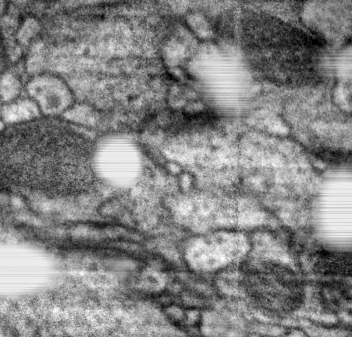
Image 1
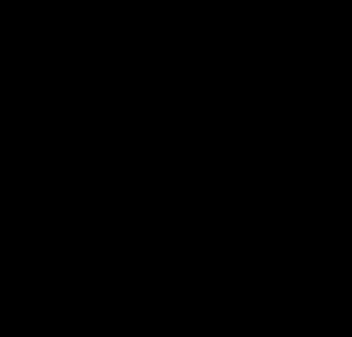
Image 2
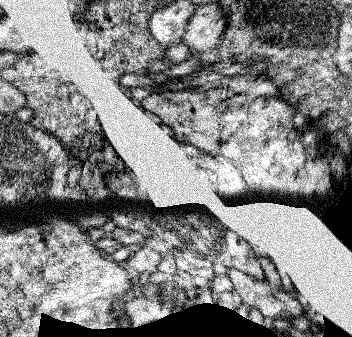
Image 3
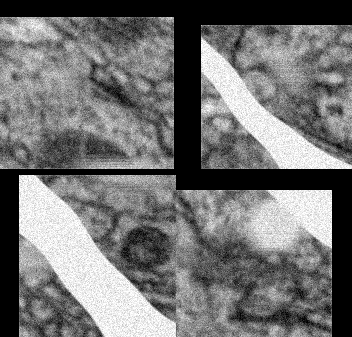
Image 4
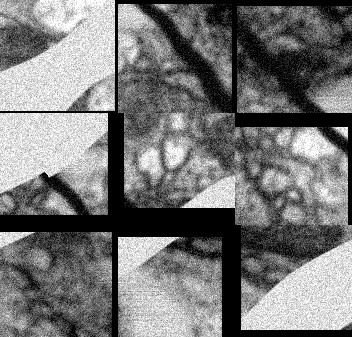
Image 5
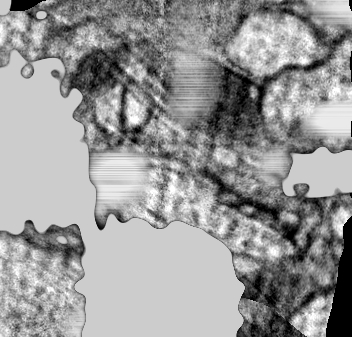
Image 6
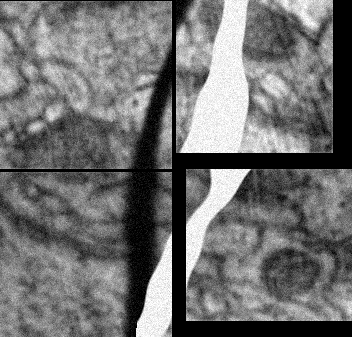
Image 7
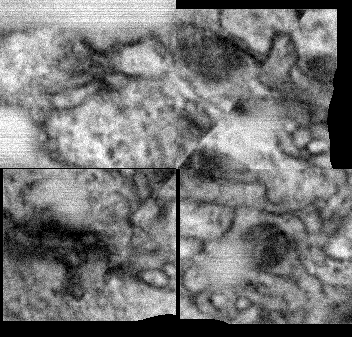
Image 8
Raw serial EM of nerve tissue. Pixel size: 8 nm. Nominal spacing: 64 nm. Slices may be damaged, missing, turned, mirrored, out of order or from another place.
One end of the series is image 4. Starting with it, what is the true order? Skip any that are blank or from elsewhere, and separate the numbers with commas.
4, 8, 7, 1, 3, 6, 5

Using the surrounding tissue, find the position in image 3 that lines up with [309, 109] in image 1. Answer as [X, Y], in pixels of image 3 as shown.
[305, 67]

